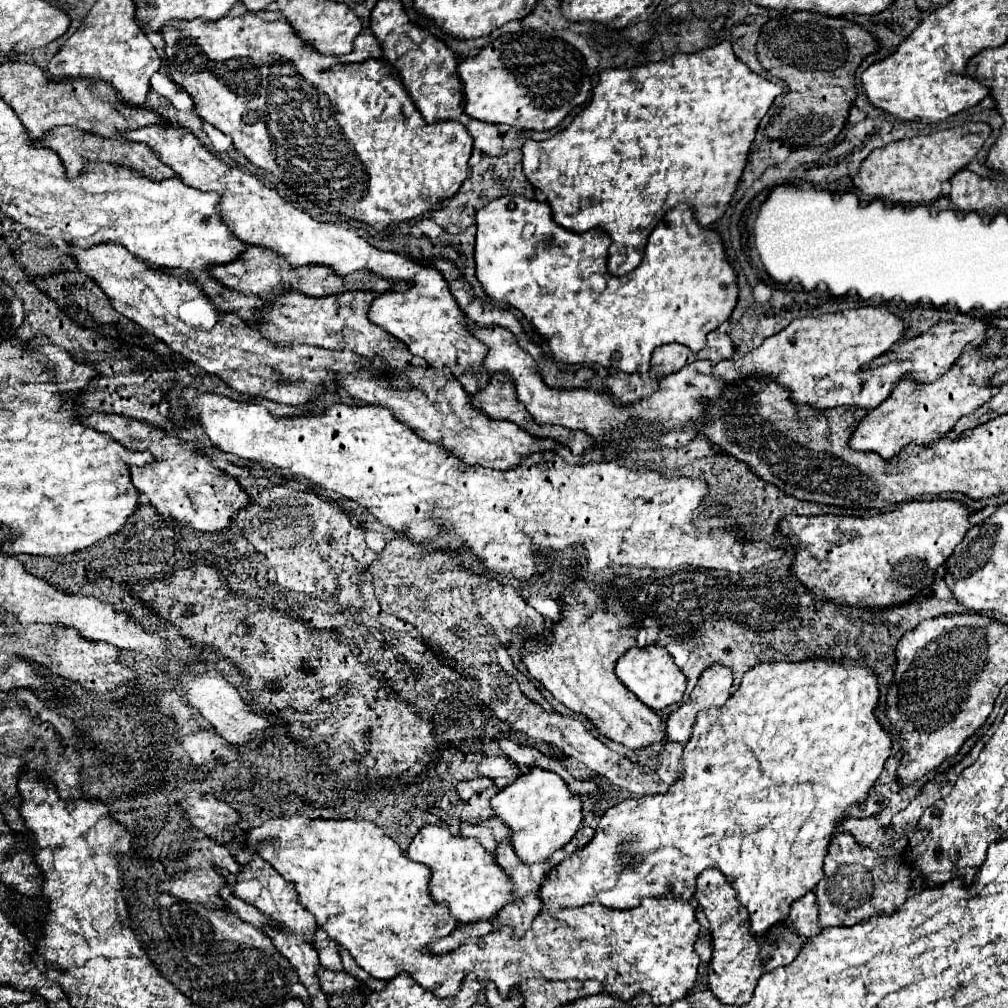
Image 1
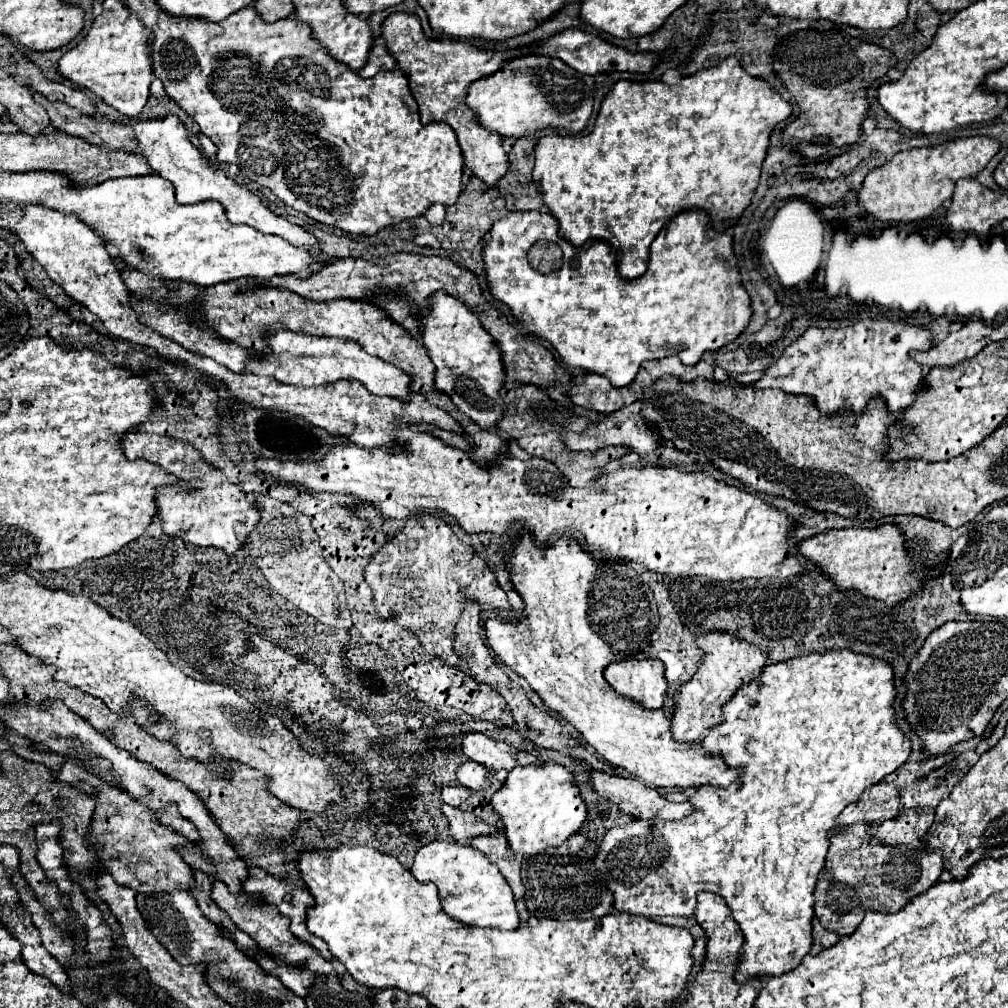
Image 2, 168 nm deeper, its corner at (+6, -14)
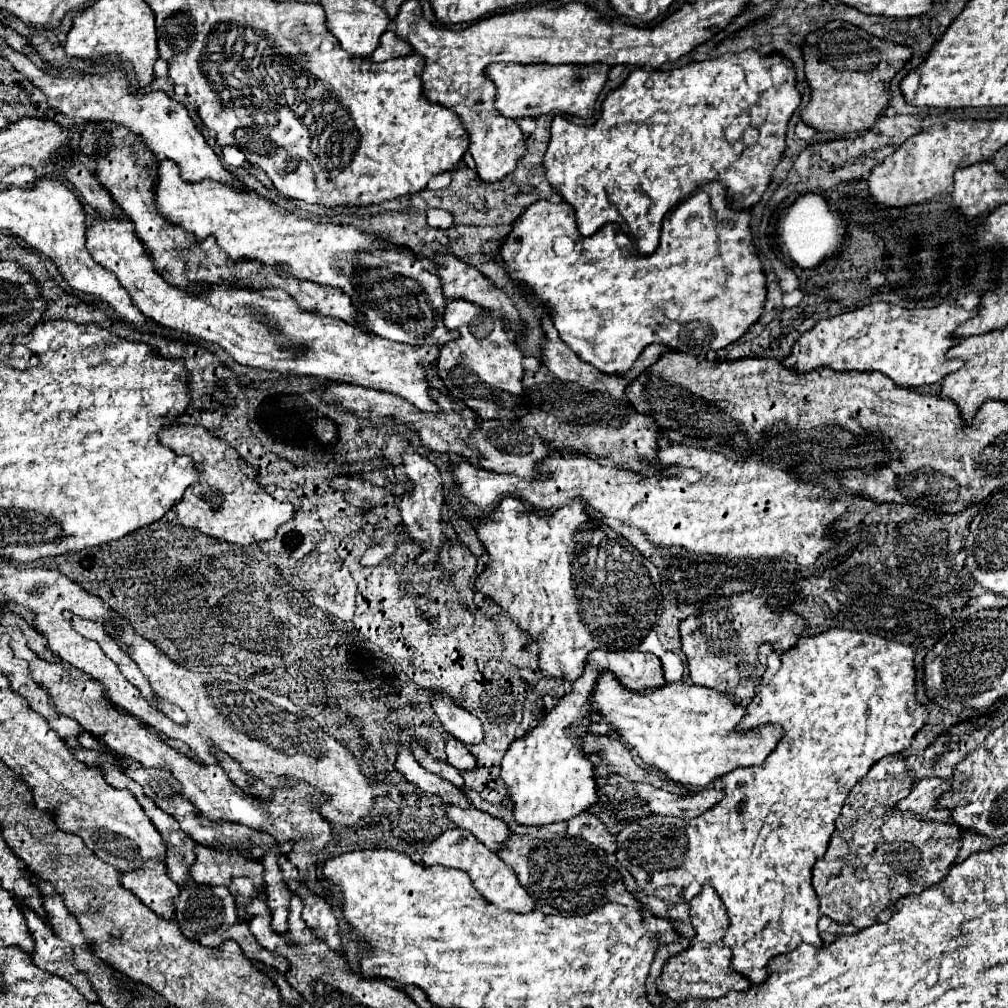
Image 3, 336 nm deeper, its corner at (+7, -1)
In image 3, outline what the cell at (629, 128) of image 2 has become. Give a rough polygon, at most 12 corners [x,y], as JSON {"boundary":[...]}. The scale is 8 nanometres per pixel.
{"boundary":[[757,51],[635,69],[543,157],[639,255],[707,183],[755,205],[801,103]]}

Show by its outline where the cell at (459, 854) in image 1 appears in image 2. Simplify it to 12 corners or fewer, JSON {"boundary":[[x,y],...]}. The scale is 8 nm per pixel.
{"boundary":[[430,842],[412,874],[462,924],[520,926],[506,878],[468,844]]}

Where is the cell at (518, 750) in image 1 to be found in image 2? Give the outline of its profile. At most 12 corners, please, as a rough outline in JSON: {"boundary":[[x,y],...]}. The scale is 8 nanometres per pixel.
{"boundary":[[466,732],[462,752],[494,770],[536,764],[506,742]]}

